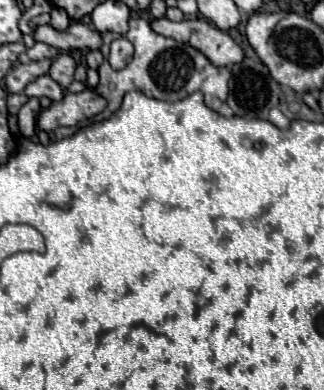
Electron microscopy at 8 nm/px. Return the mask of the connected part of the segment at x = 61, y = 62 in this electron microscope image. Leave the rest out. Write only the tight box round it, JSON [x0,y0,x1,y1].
[50,54,76,88]

